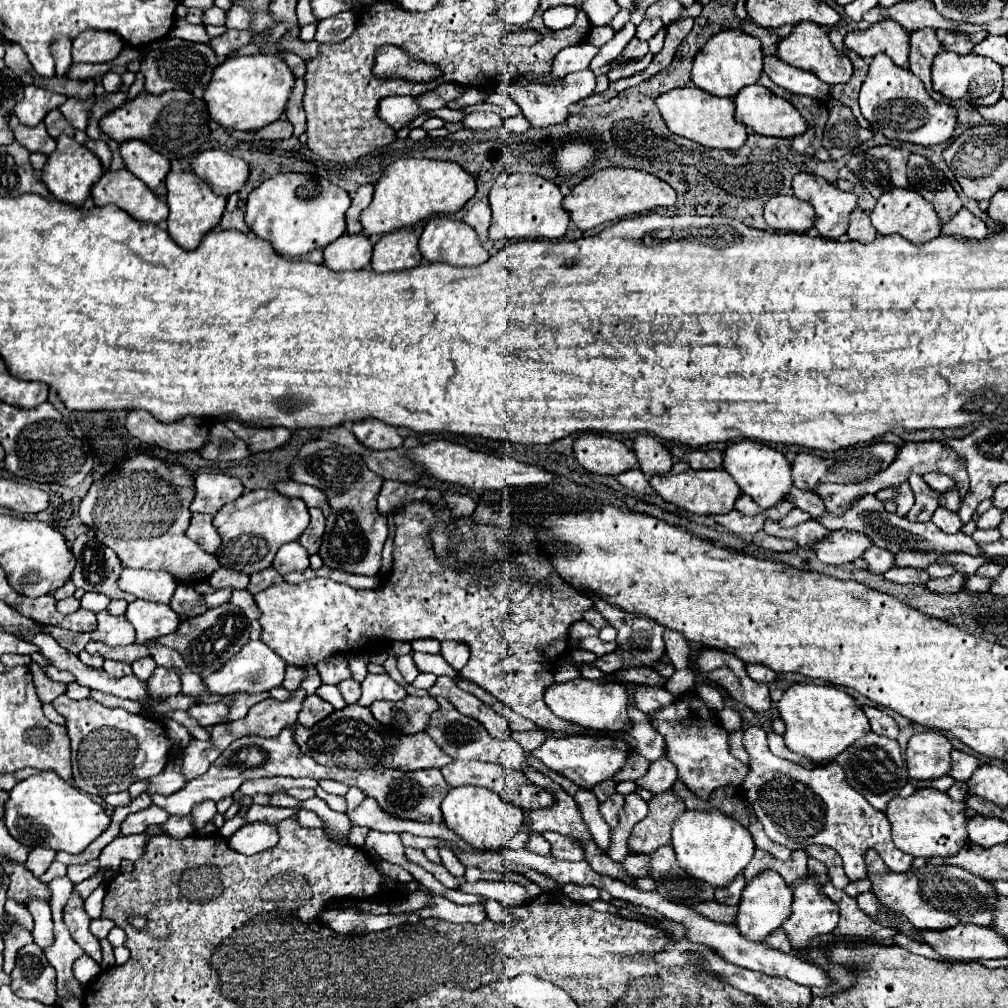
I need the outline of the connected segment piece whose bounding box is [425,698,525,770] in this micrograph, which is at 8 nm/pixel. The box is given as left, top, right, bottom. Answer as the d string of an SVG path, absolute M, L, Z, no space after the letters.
M445 698L439 700L439 710L431 714L425 726L425 734L429 734L433 742L453 760L483 760L483 762L495 762L495 764L501 764L503 768L515 768L515 770L521 770L525 764L525 752L513 738L495 740L493 736L489 736L489 732L485 730L481 722L477 722L475 718L463 716Z

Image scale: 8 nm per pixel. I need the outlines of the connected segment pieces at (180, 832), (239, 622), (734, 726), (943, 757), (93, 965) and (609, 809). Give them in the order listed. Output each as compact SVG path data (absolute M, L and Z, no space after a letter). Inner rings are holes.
M185 816L185 818L169 818L159 828L161 828L163 834L167 834L171 838L187 838L187 836L193 834L191 816Z
M221 604L217 608L207 610L203 616L195 616L193 620L183 620L179 630L159 638L161 644L177 650L189 668L201 678L217 672L233 654L237 654L249 642L249 618L235 604ZM193 644L193 652L191 652Z
M723 708L721 710L721 726L725 730L729 730L729 732L739 730L741 728L741 716L739 716L739 712L733 710L733 708Z
M923 732L909 738L905 750L907 770L913 780L945 776L951 768L951 742L941 732Z
M83 954L81 958L77 958L75 964L73 964L73 976L83 986L89 984L91 980L95 980L95 976L99 976L99 972L101 972L101 966L91 956L87 956L87 954Z
M611 794L605 802L601 802L601 814L603 814L603 818L607 820L607 824L609 826L617 826L617 814L619 814L619 810L623 808L623 796L621 794Z

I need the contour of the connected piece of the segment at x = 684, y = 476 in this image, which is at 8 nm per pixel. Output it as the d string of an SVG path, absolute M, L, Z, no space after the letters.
M675 464L675 468L665 476L653 476L651 486L663 496L663 500L693 512L693 514L725 514L735 508L735 500L741 494L741 488L731 480L731 476L719 468L719 470L693 470L685 464Z

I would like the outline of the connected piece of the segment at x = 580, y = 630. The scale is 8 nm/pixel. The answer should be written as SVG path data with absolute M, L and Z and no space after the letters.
M575 622L573 626L571 626L571 638L585 638L585 636L597 636L599 634L599 630L595 630L595 628L591 628L591 624L587 624L587 622Z

